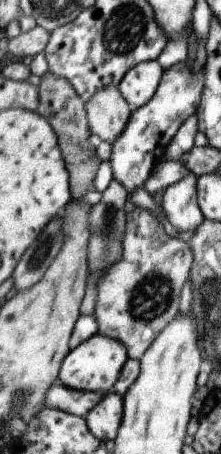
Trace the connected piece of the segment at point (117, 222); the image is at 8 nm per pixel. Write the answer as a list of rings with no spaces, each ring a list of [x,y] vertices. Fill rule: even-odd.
[[[113,179],[108,183],[108,187],[102,191],[100,201],[96,205],[92,205],[88,209],[88,245],[86,245],[86,267],[88,275],[84,281],[84,294],[79,306],[79,314],[93,315],[96,305],[96,279],[112,265],[120,259],[120,241],[126,229],[126,212],[124,211],[124,203],[127,201],[126,189]]]

